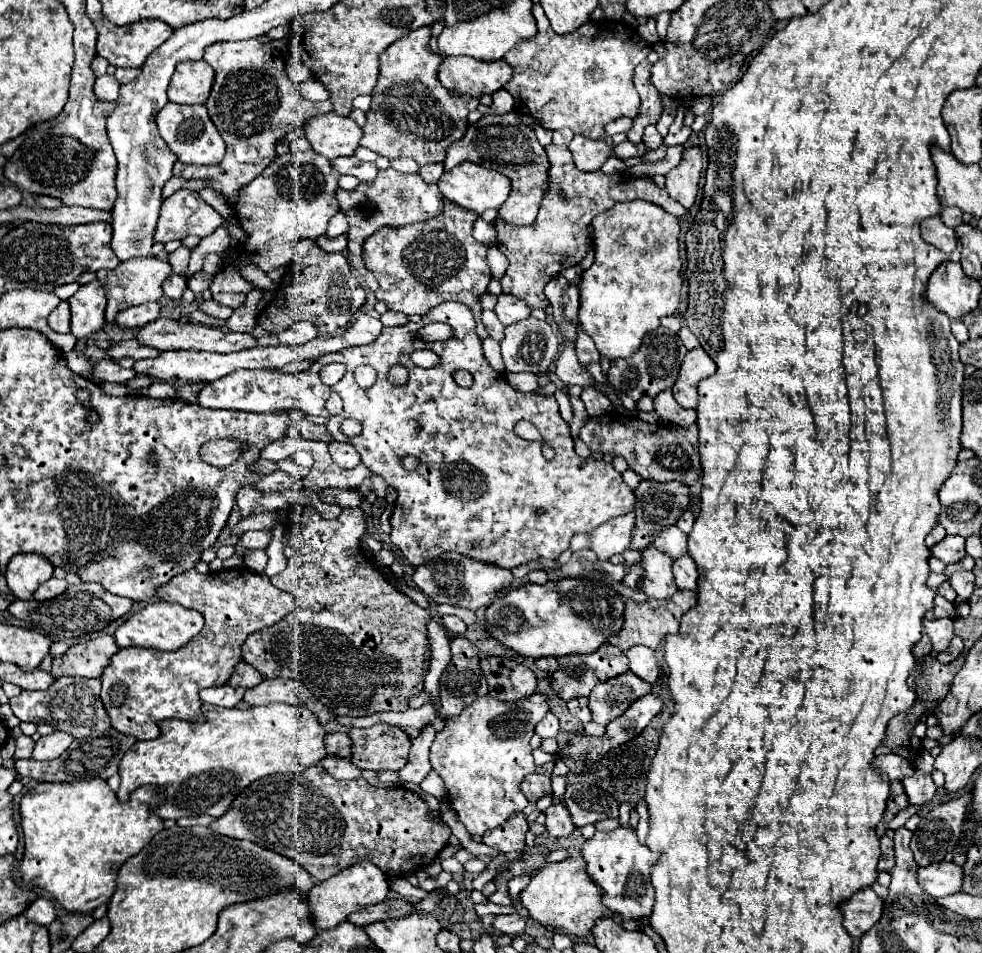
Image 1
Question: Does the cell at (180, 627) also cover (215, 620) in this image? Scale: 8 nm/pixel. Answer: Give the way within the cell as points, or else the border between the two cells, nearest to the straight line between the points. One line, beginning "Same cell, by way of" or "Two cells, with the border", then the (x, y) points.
Two cells, with the border (121, 649), (127, 647), (146, 647), (159, 651), (175, 652), (188, 642), (191, 642), (204, 629), (205, 618), (201, 612), (173, 602), (156, 600)

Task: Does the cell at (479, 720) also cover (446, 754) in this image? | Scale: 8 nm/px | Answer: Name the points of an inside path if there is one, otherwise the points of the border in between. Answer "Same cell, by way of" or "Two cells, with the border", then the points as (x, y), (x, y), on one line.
Same cell, by way of (469, 743)

